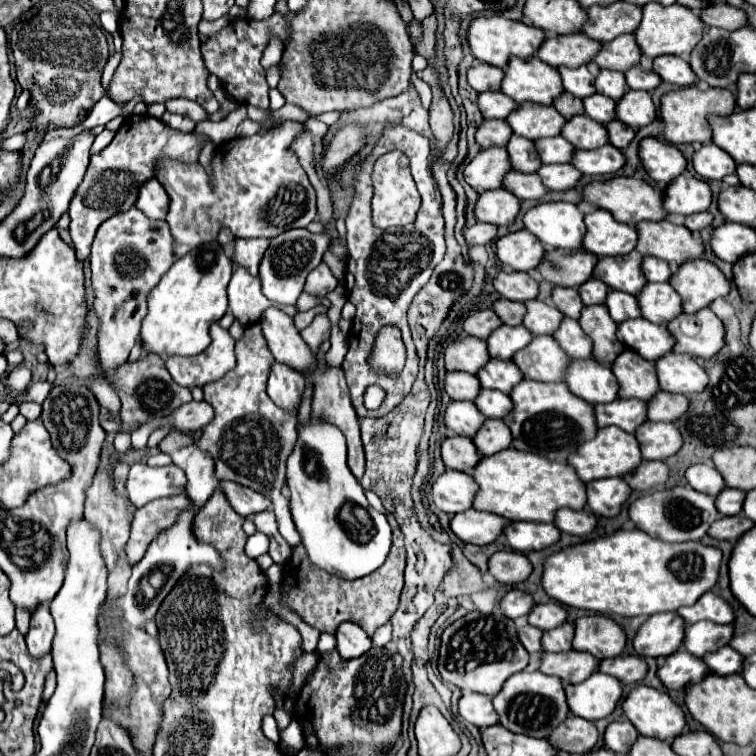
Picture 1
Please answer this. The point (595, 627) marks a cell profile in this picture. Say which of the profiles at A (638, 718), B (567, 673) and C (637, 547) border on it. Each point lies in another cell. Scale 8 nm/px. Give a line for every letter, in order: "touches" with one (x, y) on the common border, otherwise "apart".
A: apart
B: touches (586, 651)
C: touches (603, 614)

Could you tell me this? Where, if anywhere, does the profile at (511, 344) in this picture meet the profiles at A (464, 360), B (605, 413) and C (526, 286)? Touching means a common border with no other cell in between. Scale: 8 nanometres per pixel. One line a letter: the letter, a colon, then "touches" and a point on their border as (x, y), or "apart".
A: touches (487, 349)
B: apart
C: apart

